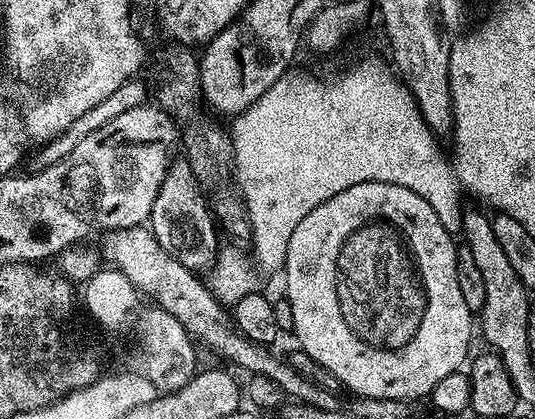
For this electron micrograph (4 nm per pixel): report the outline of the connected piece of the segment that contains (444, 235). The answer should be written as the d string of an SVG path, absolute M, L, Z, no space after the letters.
M381 181L358 183L334 195L334 199L326 199L326 203L314 207L314 211L310 211L310 215L306 215L306 219L302 219L298 227L294 227L294 235L290 235L290 247L286 247L282 270L288 288L286 299L290 303L290 311L294 311L291 332L296 333L300 340L299 348L310 355L310 359L322 363L322 367L330 371L330 375L337 377L349 394L374 399L398 399L409 403L415 402L415 397L427 398L443 377L457 372L469 360L468 344L472 341L472 329L474 333L474 315L466 307L466 299L462 299L462 290L458 287L457 242L452 241L452 237L450 230L442 227L434 207L430 207L426 199L401 185Z

